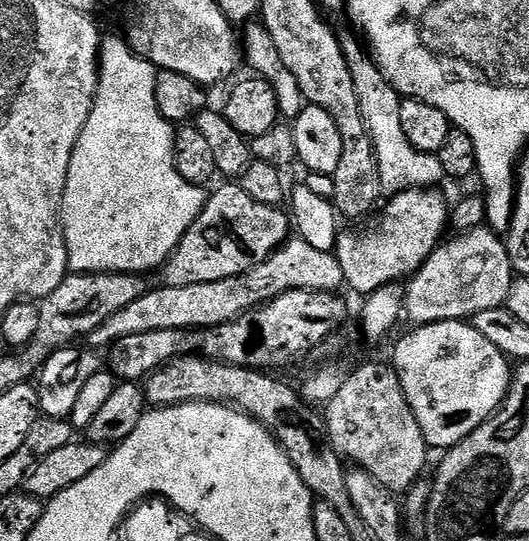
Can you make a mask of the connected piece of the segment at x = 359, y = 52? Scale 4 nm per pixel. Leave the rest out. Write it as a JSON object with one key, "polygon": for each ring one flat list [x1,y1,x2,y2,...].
{"polygon":[[340,30,338,32,339,44,345,53,349,73,353,73,353,85,357,89,357,105,361,105,361,117,365,117,365,129,373,141,380,192,384,196,392,197,415,188,434,188,439,185,437,183,444,182,445,179,439,167,438,158,424,151,413,149,413,145,409,145,409,137,405,137,404,131,401,130,403,99,398,89,381,74,368,48,361,42,360,36,356,32,355,35,351,31]]}

